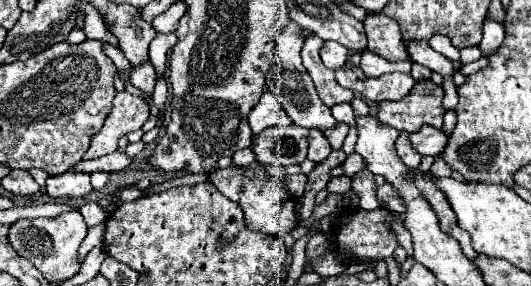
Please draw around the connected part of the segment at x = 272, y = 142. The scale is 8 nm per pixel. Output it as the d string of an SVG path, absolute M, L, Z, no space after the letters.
M297 125L271 127L253 137L253 153L259 163L267 165L299 165L307 159L309 131Z

